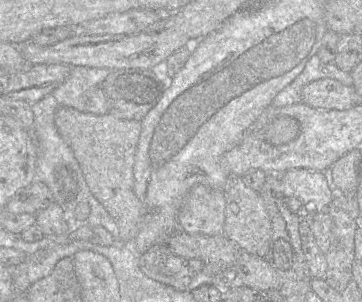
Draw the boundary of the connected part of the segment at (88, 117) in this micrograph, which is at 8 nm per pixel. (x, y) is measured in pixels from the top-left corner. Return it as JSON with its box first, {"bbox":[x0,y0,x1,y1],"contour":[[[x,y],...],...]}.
{"bbox":[54,106,153,244],"contour":[[[66,106],[58,107],[54,121],[60,136],[72,149],[91,193],[116,221],[119,240],[122,244],[131,244],[141,225],[153,215],[134,192],[134,163],[141,122],[119,119],[111,113],[81,112]]]}

